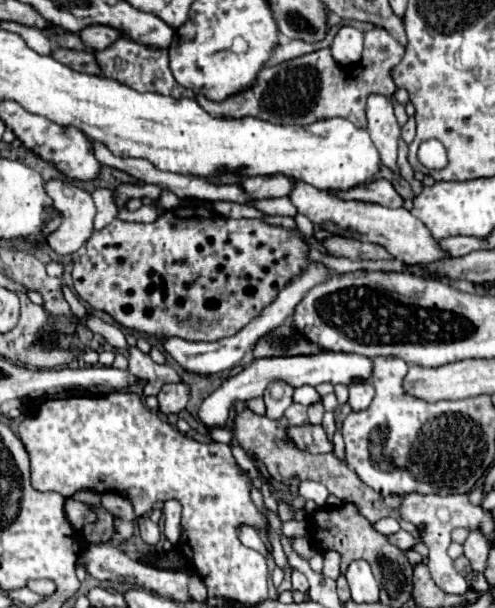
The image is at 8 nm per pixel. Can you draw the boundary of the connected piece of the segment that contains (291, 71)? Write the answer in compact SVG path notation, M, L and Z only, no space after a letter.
M375 26L373 30L364 33L364 48L359 65L349 70L343 70L333 60L329 48L321 48L299 58L287 60L283 64L259 70L251 88L237 92L223 102L213 102L201 94L197 96L197 102L209 114L255 114L257 118L267 118L269 122L283 124L307 124L317 122L319 118L339 116L353 122L357 128L367 128L365 100L373 92L389 96L397 90L391 82L389 70L401 62L403 52L403 46L385 28Z

